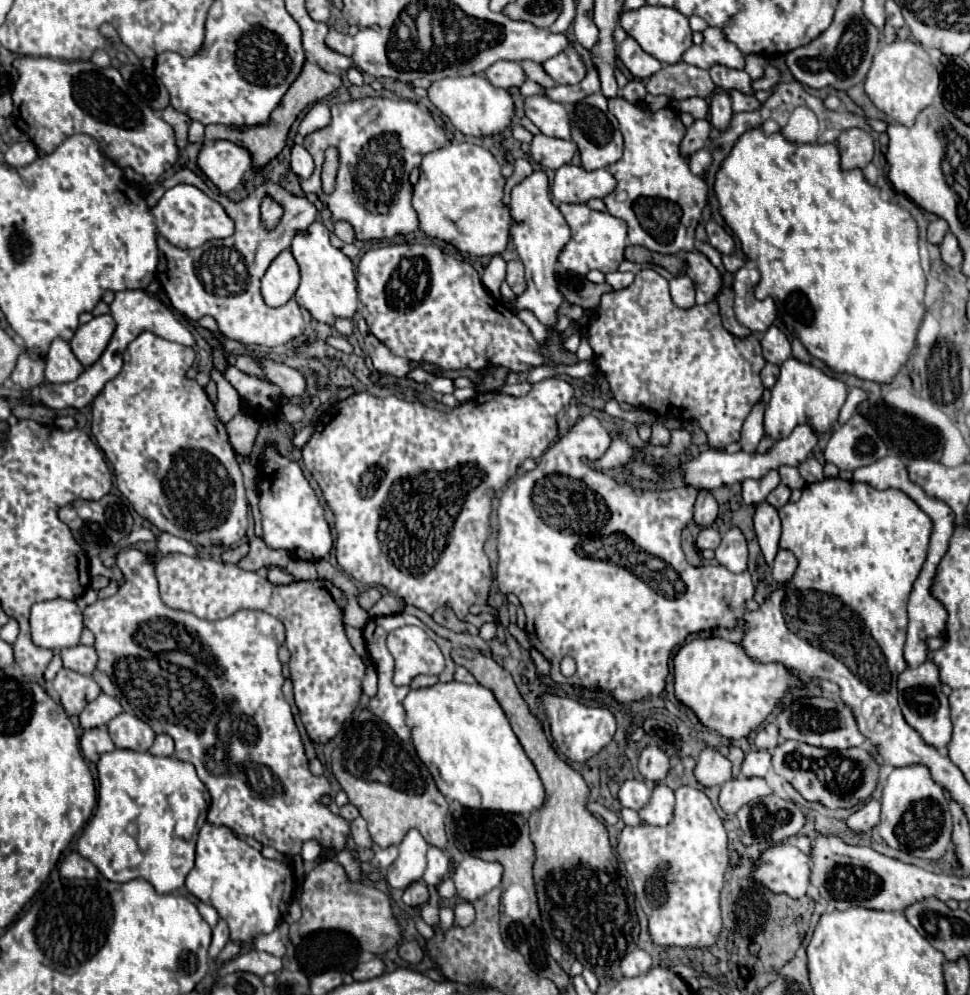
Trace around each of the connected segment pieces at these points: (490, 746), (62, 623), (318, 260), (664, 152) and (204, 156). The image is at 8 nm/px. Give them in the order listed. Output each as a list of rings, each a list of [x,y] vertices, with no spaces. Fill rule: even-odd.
[[[455,680],[447,684],[437,682],[431,688],[411,690],[403,706],[407,710],[407,724],[411,728],[411,740],[417,756],[425,762],[445,798],[457,800],[461,806],[471,810],[497,810],[505,814],[531,814],[545,804],[545,788],[533,762],[527,758],[515,732],[511,730],[503,708],[487,688],[481,684],[461,684]]]
[[[47,600],[31,608],[33,644],[47,650],[63,650],[79,644],[83,614],[73,600]]]
[[[313,222],[311,228],[293,238],[291,252],[301,268],[301,284],[295,292],[297,304],[323,324],[333,324],[337,318],[353,318],[359,306],[353,264],[341,250],[329,244],[327,228],[321,222]]]
[[[621,96],[609,100],[609,112],[619,120],[625,148],[623,158],[609,166],[609,172],[617,180],[617,188],[605,198],[607,212],[629,224],[629,244],[643,246],[659,254],[695,250],[695,228],[707,202],[707,184],[701,176],[691,172],[689,158],[681,156],[679,148],[681,138],[685,136],[685,126],[679,120],[679,112],[669,106],[653,112],[643,104],[631,104]],[[641,198],[669,200],[681,208],[677,222],[665,222],[665,226],[661,226],[661,234],[673,234],[673,238],[657,238],[657,234],[649,234],[649,230],[645,230],[645,222],[641,222],[641,214],[637,214],[637,210],[641,210]]]
[[[227,140],[205,142],[199,150],[197,166],[223,194],[227,194],[241,184],[243,174],[251,172],[251,156],[245,148]]]

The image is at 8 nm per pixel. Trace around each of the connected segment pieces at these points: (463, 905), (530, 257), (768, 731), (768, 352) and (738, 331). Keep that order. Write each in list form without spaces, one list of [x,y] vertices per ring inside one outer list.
[[[459,902],[455,906],[455,926],[469,926],[475,920],[475,908],[469,902]]]
[[[543,170],[533,172],[529,178],[525,178],[521,184],[517,184],[511,190],[509,206],[511,206],[511,216],[515,220],[511,238],[521,262],[525,264],[525,280],[527,280],[527,290],[521,296],[517,296],[513,306],[531,310],[537,316],[537,320],[553,332],[553,322],[557,322],[557,310],[565,302],[563,294],[557,290],[555,262],[571,238],[569,226],[561,216],[559,208],[551,202],[549,182]]]
[[[765,724],[763,728],[757,730],[755,746],[759,750],[773,750],[779,744],[779,728],[775,724]]]
[[[771,326],[763,336],[761,336],[761,348],[763,348],[763,358],[771,364],[781,366],[789,356],[791,356],[791,344],[785,338],[785,334]]]
[[[725,286],[721,288],[721,294],[717,298],[717,304],[719,304],[719,310],[721,310],[721,320],[723,320],[723,326],[735,336],[735,338],[747,338],[751,334],[749,328],[741,326],[737,320],[735,320],[735,314],[733,314],[733,288],[731,286]]]

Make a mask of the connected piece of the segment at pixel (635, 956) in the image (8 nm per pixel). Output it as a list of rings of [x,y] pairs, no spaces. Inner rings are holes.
[[[633,950],[625,958],[621,958],[621,972],[623,976],[641,976],[651,968],[651,956],[645,950]]]

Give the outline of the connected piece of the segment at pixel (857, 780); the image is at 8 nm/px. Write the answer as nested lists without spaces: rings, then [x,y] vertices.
[[[785,740],[773,750],[773,770],[783,776],[805,800],[809,802],[819,802],[827,808],[853,808],[871,798],[871,794],[877,788],[879,782],[879,768],[881,762],[867,750],[867,748],[847,748],[847,750],[827,750],[827,748],[817,748],[809,746],[797,740]]]

